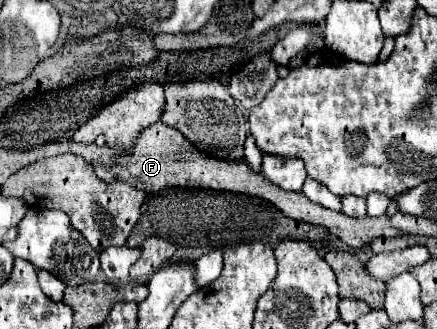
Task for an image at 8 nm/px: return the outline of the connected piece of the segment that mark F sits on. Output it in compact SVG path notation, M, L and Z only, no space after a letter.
M156 122L150 128L144 128L138 134L136 144L130 154L128 152L116 154L116 150L108 148L108 144L104 144L104 148L100 148L96 144L76 144L76 142L70 142L66 146L70 146L70 148L66 148L66 152L74 152L74 154L82 156L88 164L94 166L98 176L102 174L100 178L106 182L110 182L110 180L128 182L128 184L134 184L142 192L158 192L162 188L210 188L210 190L226 190L226 192L240 192L240 194L256 196L256 198L272 202L288 218L324 226L330 234L338 236L350 248L362 248L370 240L380 238L380 236L398 236L400 234L398 230L394 230L390 226L390 220L386 216L378 216L378 218L364 216L358 220L358 218L350 218L342 212L332 212L332 210L326 210L324 206L314 204L302 192L286 192L286 190L278 188L274 182L270 182L264 174L254 172L248 166L246 158L242 158L242 160L226 158L224 160L224 158L206 154L206 152L198 150L186 136L182 136L182 132L178 132L178 128L168 128L164 122Z

